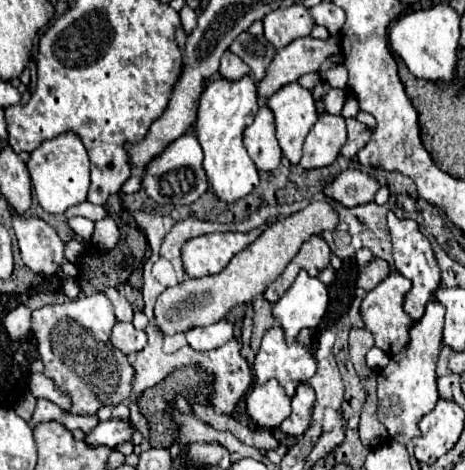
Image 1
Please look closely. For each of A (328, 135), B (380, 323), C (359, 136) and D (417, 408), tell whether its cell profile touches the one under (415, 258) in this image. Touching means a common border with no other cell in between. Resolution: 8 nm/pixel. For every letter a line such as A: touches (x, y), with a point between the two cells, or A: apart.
A: apart
B: touches (405, 294)
C: apart
D: touches (424, 311)

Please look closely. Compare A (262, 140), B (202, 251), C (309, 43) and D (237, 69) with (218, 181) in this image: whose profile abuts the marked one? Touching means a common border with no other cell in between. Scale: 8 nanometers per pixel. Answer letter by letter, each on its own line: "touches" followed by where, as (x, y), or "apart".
A: touches (244, 144)
B: apart
C: touches (257, 92)
D: touches (234, 81)

